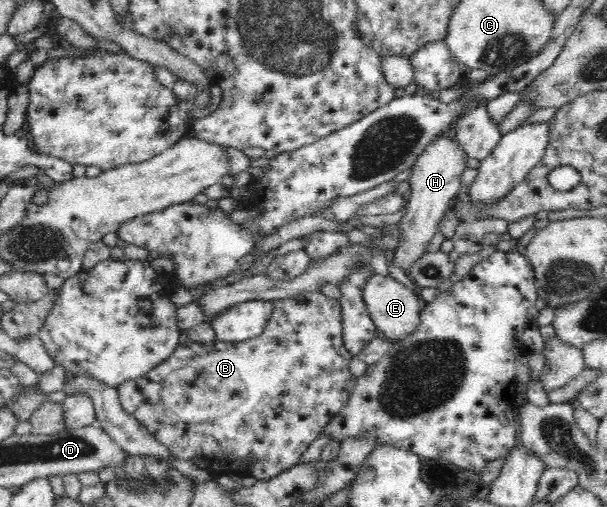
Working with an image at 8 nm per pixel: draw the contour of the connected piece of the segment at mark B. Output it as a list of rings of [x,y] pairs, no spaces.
[[[306,290],[302,293],[296,293],[292,297],[272,300],[272,313],[266,321],[264,331],[258,337],[235,344],[220,342],[216,339],[207,344],[199,344],[192,339],[181,342],[166,361],[159,363],[144,377],[120,385],[117,389],[120,408],[138,420],[138,423],[142,424],[162,445],[173,451],[179,459],[191,460],[192,462],[207,461],[207,465],[211,465],[212,473],[220,473],[220,469],[224,469],[222,473],[227,475],[233,473],[252,475],[252,480],[277,477],[280,473],[296,466],[303,451],[314,439],[320,436],[320,431],[324,429],[324,425],[328,425],[332,417],[344,407],[351,391],[356,387],[357,377],[354,377],[351,372],[351,361],[354,355],[345,346],[343,331],[341,303],[336,299],[326,297],[320,290]]]

